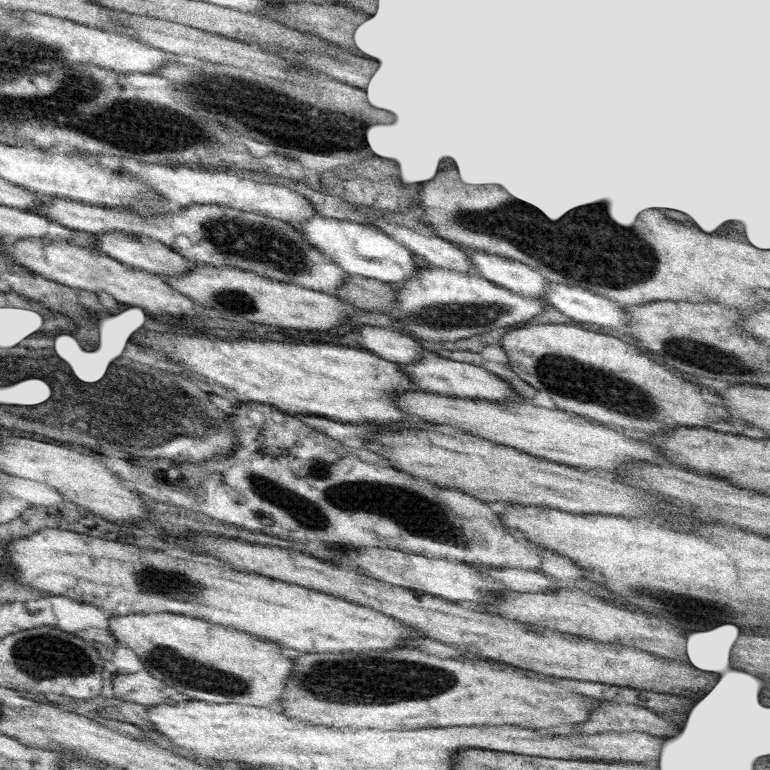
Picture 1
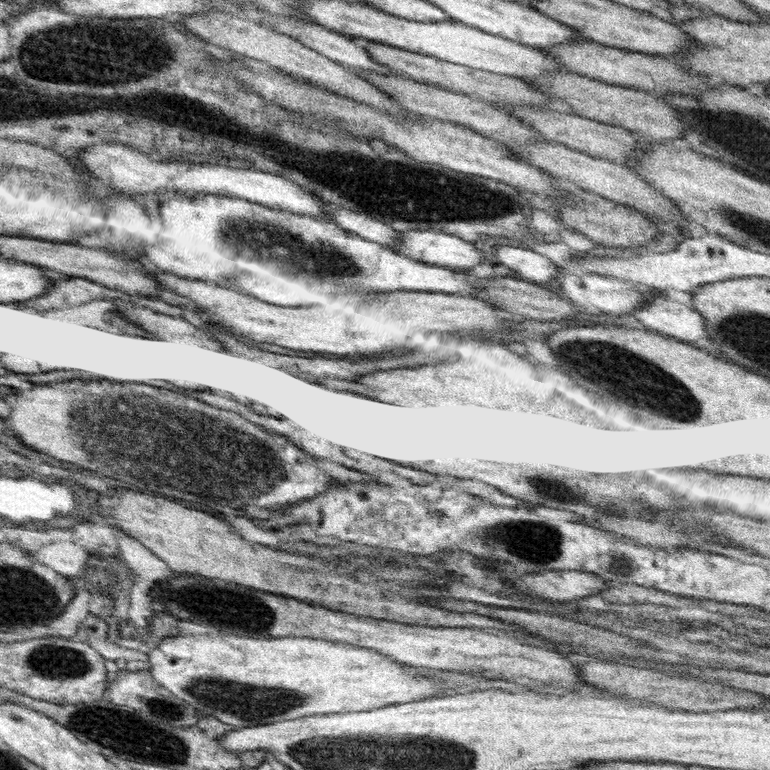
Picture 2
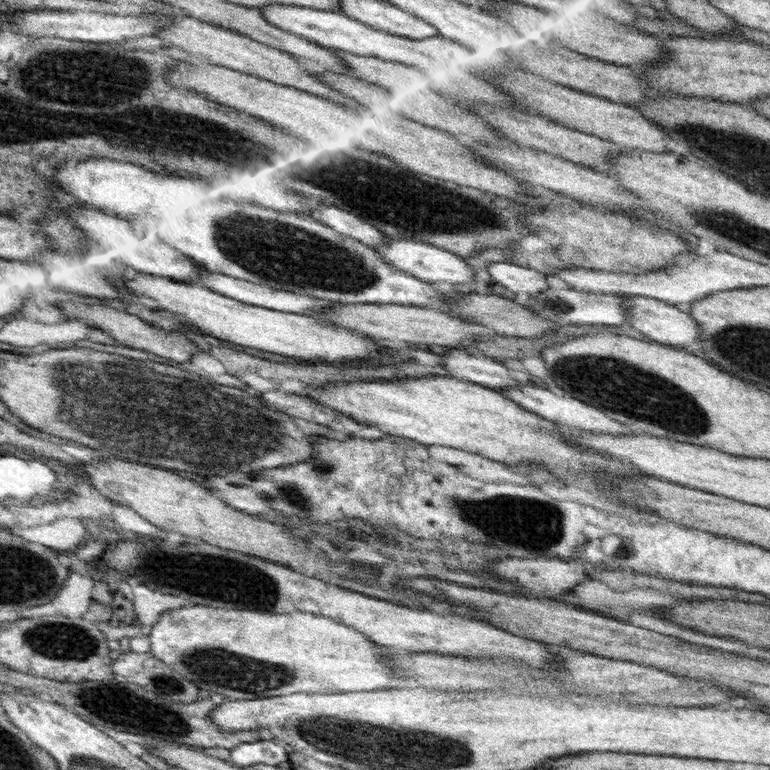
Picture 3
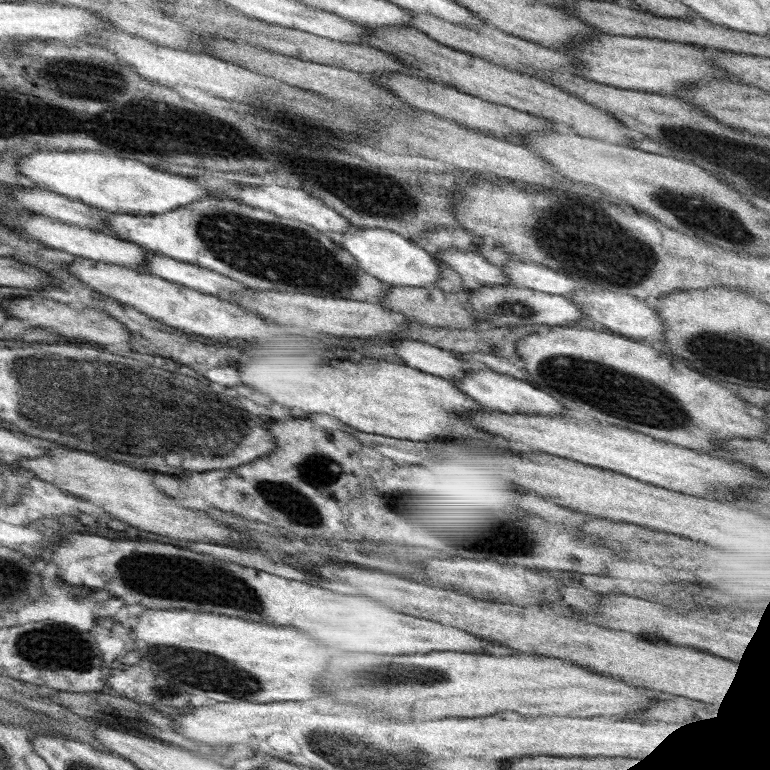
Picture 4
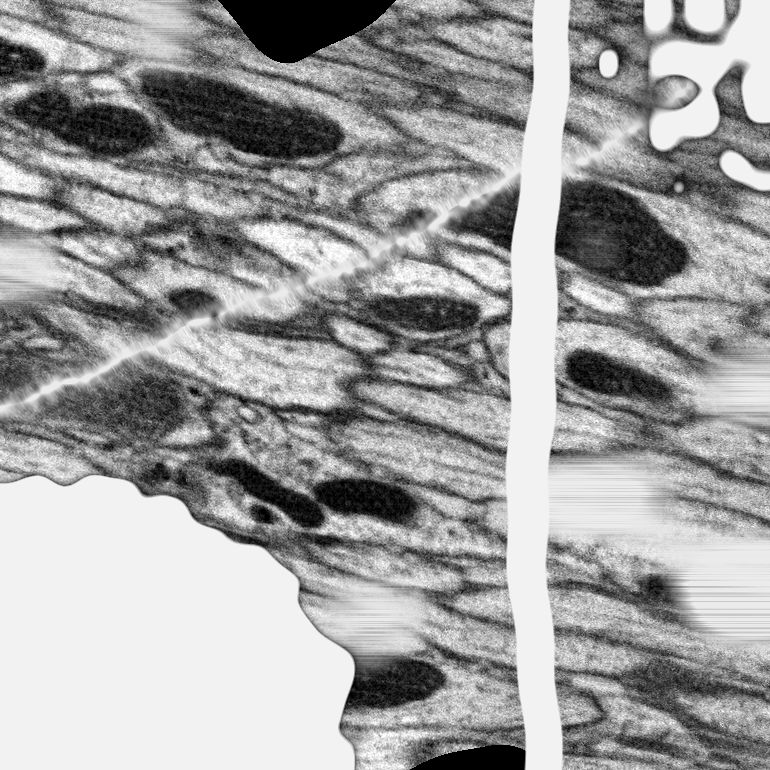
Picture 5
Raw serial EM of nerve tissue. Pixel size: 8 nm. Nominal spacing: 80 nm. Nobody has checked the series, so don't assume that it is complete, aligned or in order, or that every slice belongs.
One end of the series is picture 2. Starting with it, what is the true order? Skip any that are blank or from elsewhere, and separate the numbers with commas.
2, 3, 4, 1, 5

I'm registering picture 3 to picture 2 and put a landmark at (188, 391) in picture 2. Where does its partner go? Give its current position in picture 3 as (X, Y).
(191, 369)

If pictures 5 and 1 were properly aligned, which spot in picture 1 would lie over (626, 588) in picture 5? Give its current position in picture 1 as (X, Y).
(595, 592)

